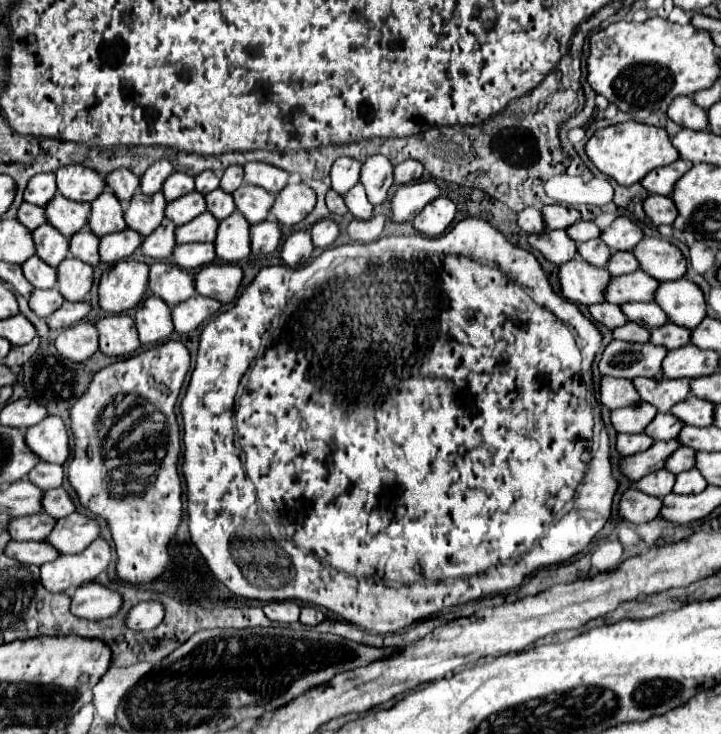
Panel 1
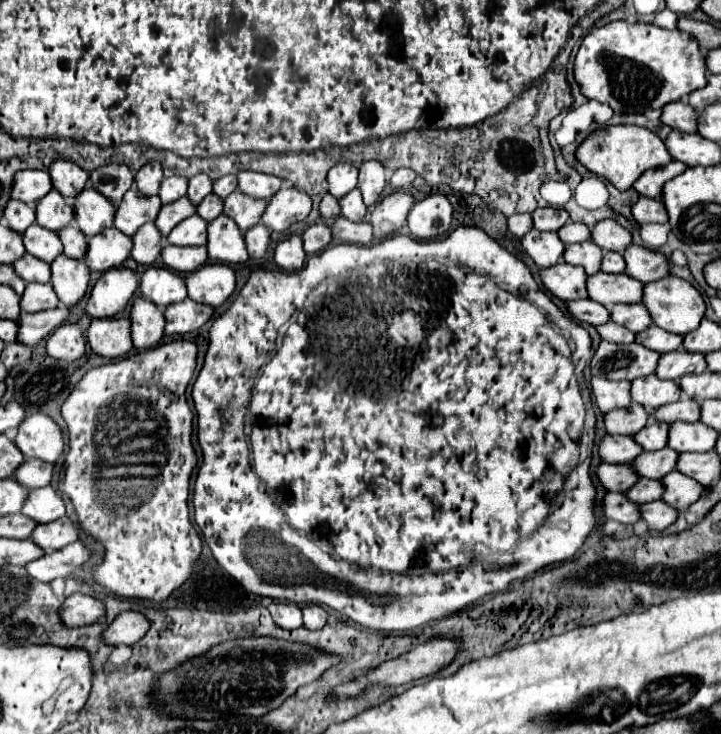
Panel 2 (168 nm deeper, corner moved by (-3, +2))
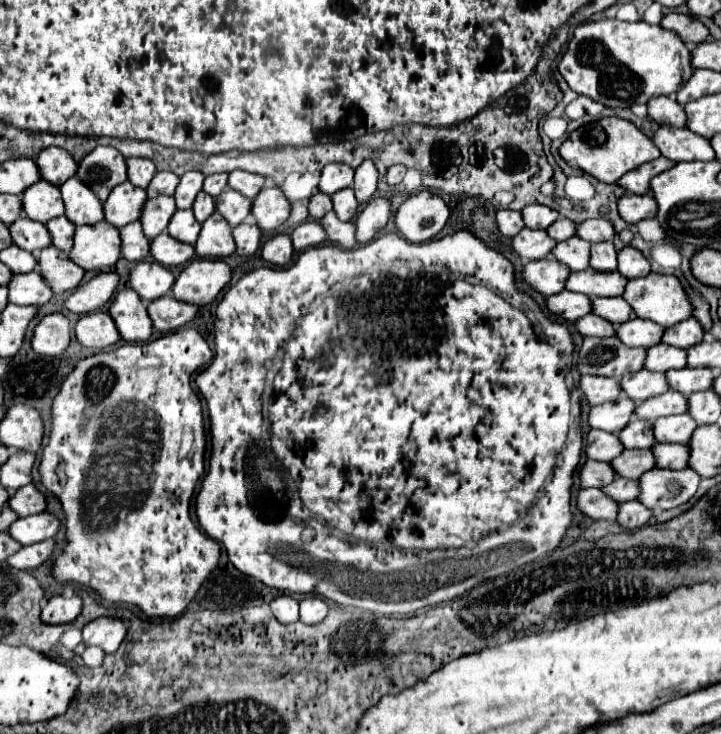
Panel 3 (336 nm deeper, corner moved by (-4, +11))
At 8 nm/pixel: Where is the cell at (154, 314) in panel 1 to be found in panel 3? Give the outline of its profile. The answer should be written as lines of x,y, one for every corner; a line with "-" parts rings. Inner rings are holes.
132,288
116,294
108,314
112,316
124,342
146,342
152,336
152,320
148,318
146,306

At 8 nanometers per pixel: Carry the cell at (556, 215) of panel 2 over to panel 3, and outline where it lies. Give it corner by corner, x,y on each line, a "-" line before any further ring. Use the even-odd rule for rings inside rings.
530,204
530,206
524,206
524,208
522,208
522,218
524,218
526,228
546,230
552,222
556,222
558,212
552,210
552,208
548,208
548,206

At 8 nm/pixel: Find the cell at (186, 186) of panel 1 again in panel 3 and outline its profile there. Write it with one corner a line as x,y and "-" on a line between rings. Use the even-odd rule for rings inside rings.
156,172
156,176
152,178
152,182
146,188
148,198
156,198
160,194
172,196
178,182
180,182
180,178
176,174
172,174
172,172

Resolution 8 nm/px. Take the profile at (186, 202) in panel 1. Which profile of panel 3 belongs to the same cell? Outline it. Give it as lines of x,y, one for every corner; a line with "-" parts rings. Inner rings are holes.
158,196
158,198
146,200
142,214
140,214
144,236
148,240
152,240
154,236
162,234
174,212
176,212
176,204
174,204
172,196

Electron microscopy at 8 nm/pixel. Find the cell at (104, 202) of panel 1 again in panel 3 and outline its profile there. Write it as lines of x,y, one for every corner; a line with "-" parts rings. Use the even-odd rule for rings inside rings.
76,176
68,178
64,182
64,186
60,186
60,194
62,194
62,200
64,200
66,218
72,224
76,224
76,226
78,224
96,224
96,222
104,220
102,202

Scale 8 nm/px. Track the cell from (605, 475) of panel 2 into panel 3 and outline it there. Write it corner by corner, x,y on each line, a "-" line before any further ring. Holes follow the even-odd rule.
586,460
578,476
580,476
580,488
592,488
592,486
602,488
604,484
610,484
616,478
608,462
596,462
596,460

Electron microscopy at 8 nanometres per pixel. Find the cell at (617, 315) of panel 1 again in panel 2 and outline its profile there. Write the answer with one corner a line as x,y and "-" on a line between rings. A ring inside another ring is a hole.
585,299
585,301
571,301
567,303
569,307
569,313
577,319
577,321
587,321
591,325
603,325
611,319
611,313
607,311
607,307
591,301
591,299

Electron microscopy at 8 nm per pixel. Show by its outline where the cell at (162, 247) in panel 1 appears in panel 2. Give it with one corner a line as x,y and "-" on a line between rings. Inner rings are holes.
147,223
133,237
131,257
137,263
151,265
151,263
155,263
159,259
159,253
163,249
163,243
165,243
165,239
159,233
159,229
155,229
155,223

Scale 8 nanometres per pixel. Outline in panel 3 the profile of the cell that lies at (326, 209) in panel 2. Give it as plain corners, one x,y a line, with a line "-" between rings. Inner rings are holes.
316,192
312,198
310,198
310,204
308,204
308,212
310,212
310,218
312,220
320,220
324,214
328,214
332,210
332,200
328,194
322,194
322,192

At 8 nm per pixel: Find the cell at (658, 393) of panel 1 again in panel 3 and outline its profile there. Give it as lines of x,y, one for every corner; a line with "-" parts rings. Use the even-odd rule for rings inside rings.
642,368
640,372
634,372
632,376
622,376
620,388
628,394
630,400
640,404
642,400
664,394
668,390
668,382
662,372
648,372
646,368

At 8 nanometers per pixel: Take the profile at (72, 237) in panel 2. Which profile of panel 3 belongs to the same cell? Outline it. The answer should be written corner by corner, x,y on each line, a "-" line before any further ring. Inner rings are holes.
60,216
60,218
52,218
48,224
46,224
50,236
52,236
52,244
56,248
60,248
62,252
70,252
72,250
72,236
74,236
74,226
70,224
70,220
66,216

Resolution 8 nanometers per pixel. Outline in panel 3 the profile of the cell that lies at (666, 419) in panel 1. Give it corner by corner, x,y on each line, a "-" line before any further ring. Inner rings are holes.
632,418
632,424
626,424
618,432
618,440
624,444
624,448
652,448
656,442
652,436
652,426
638,418

